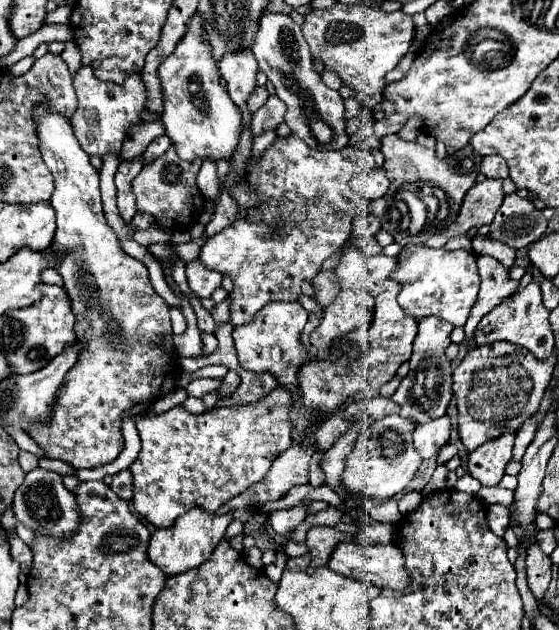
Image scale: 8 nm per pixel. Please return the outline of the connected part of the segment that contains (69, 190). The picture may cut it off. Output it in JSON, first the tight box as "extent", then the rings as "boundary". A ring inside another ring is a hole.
{"extent":[29,102,181,468],"boundary":[[[47,102],[37,104],[33,118],[37,124],[41,156],[55,178],[55,192],[49,204],[57,216],[57,232],[51,250],[57,256],[55,270],[63,276],[63,288],[71,298],[75,334],[77,342],[81,344],[81,352],[77,364],[67,372],[65,382],[59,388],[51,424],[33,428],[29,436],[47,452],[49,458],[59,458],[75,468],[97,468],[113,462],[125,448],[125,438],[121,434],[123,414],[137,404],[155,402],[177,388],[181,356],[173,344],[175,334],[171,330],[169,304],[153,290],[145,264],[131,258],[121,248],[115,230],[107,224],[99,194],[99,172],[91,166],[89,156],[81,150],[71,122],[57,112],[49,112]]]}

